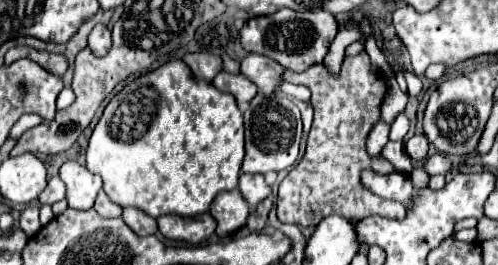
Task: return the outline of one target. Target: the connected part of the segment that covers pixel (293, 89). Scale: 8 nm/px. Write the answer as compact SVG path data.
M283 82L283 84L281 84L281 90L283 90L285 94L289 94L289 96L297 98L297 100L305 100L305 102L309 102L309 98L311 98L311 92L309 92L307 86L295 86L295 84L287 84L287 82Z

